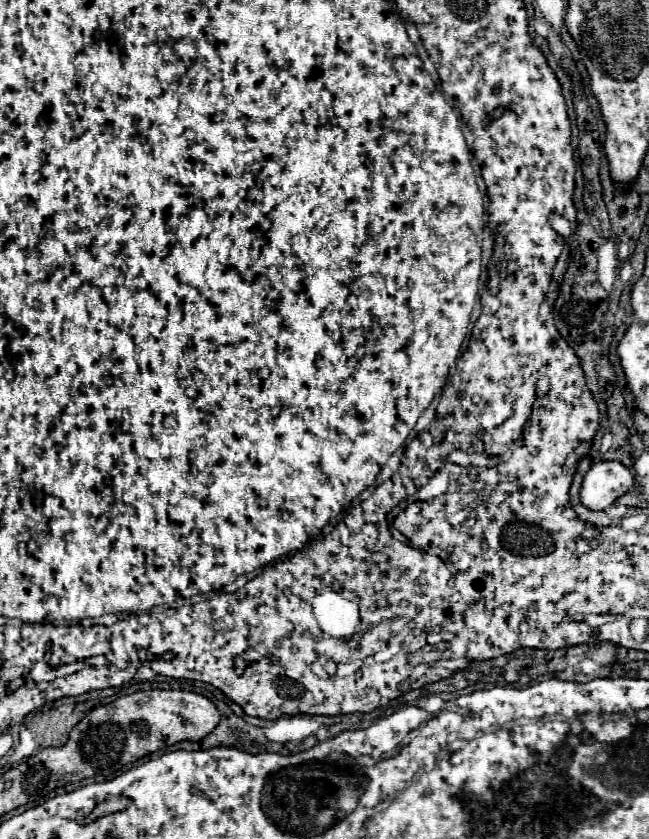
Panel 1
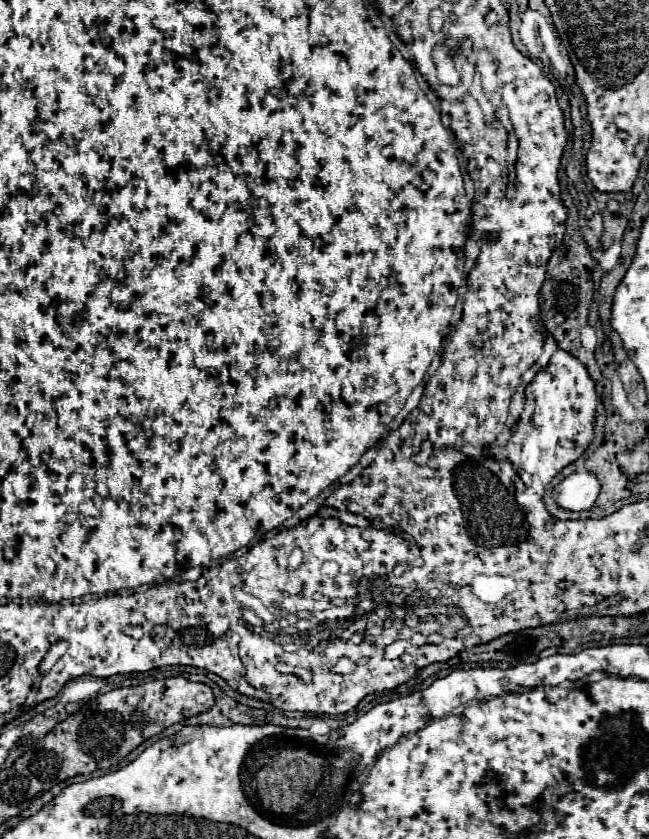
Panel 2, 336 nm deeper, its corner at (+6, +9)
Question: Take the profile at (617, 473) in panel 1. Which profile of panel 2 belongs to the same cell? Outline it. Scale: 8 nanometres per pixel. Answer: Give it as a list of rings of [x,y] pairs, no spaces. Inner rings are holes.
[[[582,471],[568,475],[554,487],[554,501],[558,503],[558,507],[568,511],[588,511],[592,509],[598,493],[600,483],[596,475]]]

